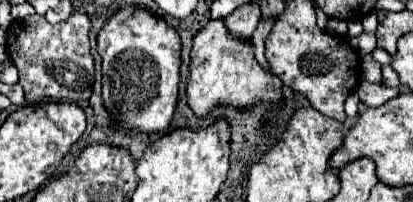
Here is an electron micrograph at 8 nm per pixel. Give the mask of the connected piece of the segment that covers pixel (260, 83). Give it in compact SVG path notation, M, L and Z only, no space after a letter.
M210 19L196 35L190 53L190 79L186 85L188 105L196 115L204 117L218 103L228 103L236 109L246 109L258 101L282 103L282 81L260 67L254 57L252 43L228 33L224 19Z

